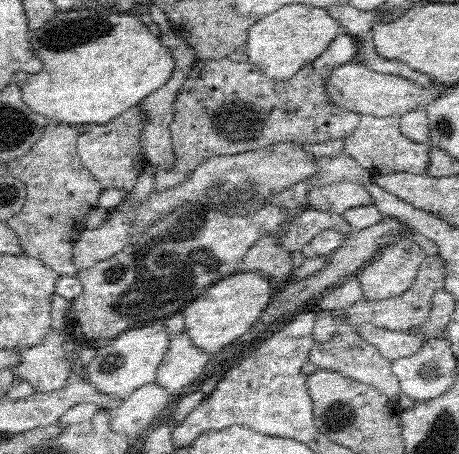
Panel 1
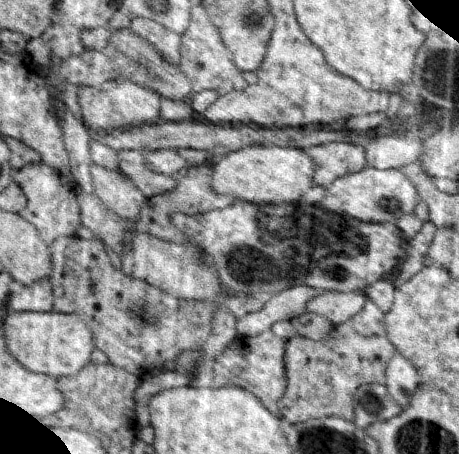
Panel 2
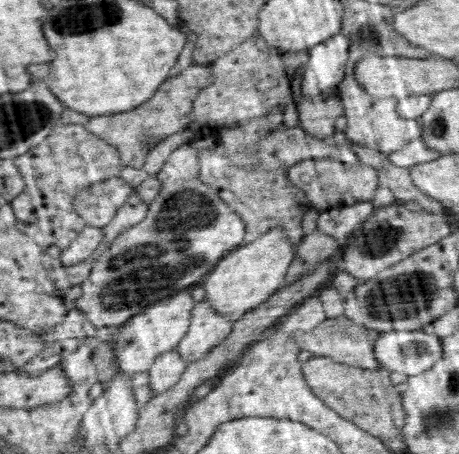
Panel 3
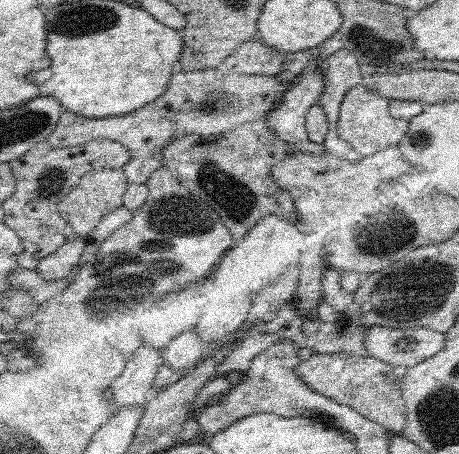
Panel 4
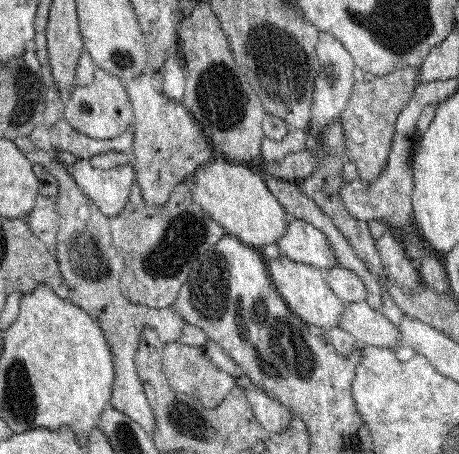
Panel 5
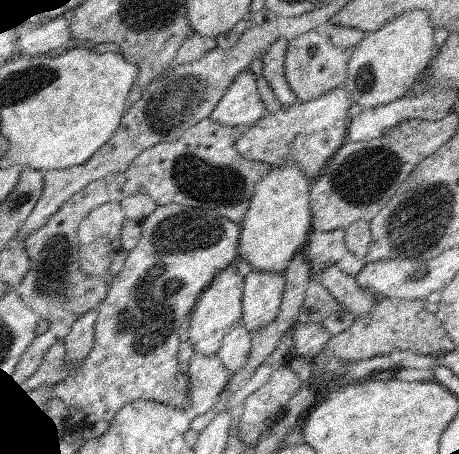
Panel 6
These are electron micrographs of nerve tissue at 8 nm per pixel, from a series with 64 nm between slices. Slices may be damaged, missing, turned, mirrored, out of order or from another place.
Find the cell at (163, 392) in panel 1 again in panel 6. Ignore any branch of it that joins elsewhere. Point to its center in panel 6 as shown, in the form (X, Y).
(233, 352)

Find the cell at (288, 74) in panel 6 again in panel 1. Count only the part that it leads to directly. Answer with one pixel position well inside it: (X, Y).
(378, 145)

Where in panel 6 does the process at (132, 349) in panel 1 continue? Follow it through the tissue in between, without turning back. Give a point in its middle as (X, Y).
(219, 309)

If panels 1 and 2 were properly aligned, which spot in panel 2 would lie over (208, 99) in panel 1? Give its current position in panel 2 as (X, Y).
(153, 347)

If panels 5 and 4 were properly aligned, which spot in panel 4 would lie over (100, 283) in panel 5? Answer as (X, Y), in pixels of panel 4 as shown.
(192, 108)

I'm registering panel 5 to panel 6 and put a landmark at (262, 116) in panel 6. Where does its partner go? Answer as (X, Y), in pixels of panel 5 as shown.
(128, 176)

